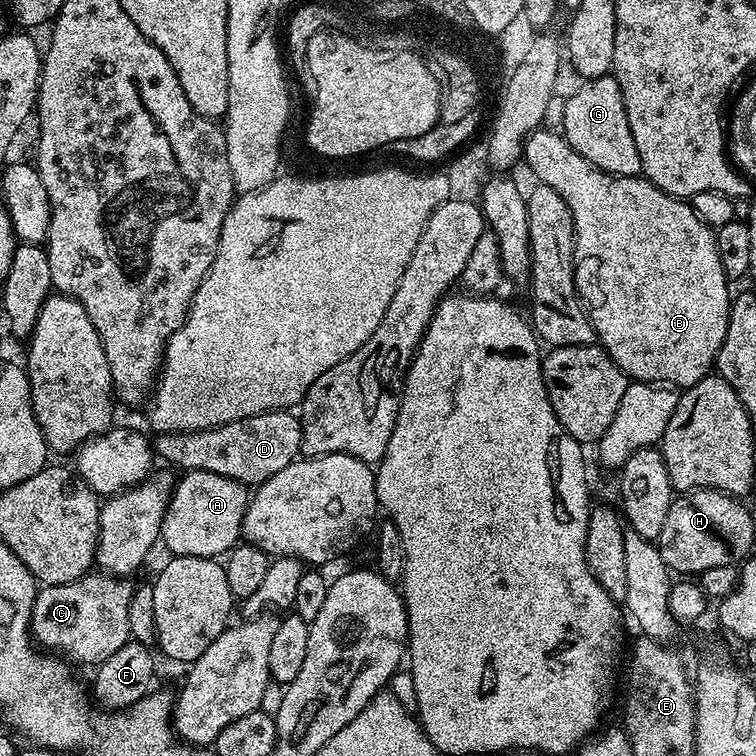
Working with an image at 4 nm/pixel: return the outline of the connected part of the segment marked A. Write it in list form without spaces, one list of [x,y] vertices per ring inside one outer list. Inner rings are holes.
[[[185,471],[179,481],[175,481],[174,487],[168,497],[168,509],[164,515],[164,521],[160,527],[160,540],[169,548],[172,556],[207,556],[220,558],[229,551],[230,544],[224,540],[235,541],[241,535],[244,527],[244,515],[248,509],[250,492],[243,484],[230,478],[222,478],[222,474],[210,474],[209,472]]]

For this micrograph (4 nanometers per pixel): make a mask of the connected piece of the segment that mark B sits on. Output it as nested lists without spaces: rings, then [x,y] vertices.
[[[548,126],[541,127],[528,136],[524,144],[523,163],[528,163],[528,168],[537,177],[539,183],[550,186],[550,190],[558,190],[568,204],[572,215],[572,231],[576,242],[576,249],[572,255],[572,262],[576,274],[576,294],[582,301],[582,307],[588,313],[588,321],[594,326],[596,338],[601,348],[605,348],[608,356],[623,370],[624,375],[636,382],[658,384],[661,386],[675,386],[683,390],[691,384],[696,384],[702,377],[713,371],[718,350],[722,350],[722,338],[726,338],[728,319],[732,309],[733,297],[728,296],[730,281],[728,275],[722,270],[722,258],[718,258],[716,233],[692,208],[687,199],[671,196],[658,186],[654,186],[643,175],[638,176],[611,176],[609,172],[595,168],[578,150],[568,144],[568,139],[559,131],[551,132]]]

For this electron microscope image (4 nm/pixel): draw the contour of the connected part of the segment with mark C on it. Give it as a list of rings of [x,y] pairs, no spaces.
[[[89,574],[65,584],[49,584],[37,591],[30,635],[41,649],[55,650],[77,665],[99,666],[128,643],[133,581],[111,574],[96,575]]]

